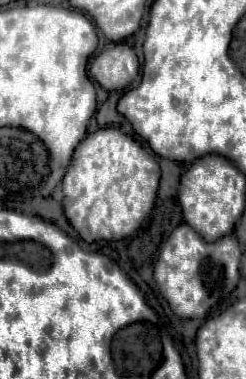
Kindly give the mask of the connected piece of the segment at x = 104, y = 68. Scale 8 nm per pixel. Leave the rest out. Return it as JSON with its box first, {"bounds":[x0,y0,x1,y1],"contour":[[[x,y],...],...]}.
{"bounds":[89,42,139,90],"contour":[[[125,42],[109,44],[99,56],[93,58],[89,64],[89,74],[105,88],[105,90],[119,90],[131,84],[137,76],[139,60],[131,46]]]}

